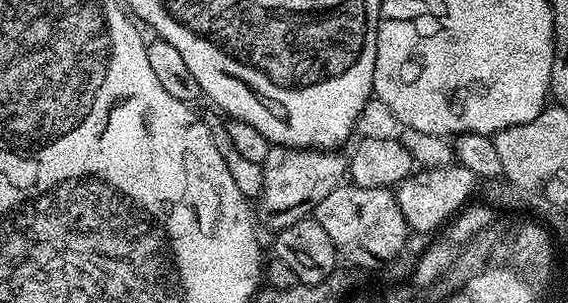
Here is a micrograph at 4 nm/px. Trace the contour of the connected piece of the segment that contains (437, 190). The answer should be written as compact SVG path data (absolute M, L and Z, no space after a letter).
M452 162L446 164L444 168L420 167L397 185L394 194L397 206L400 207L411 232L425 231L435 234L463 211L465 205L472 199L470 196L475 192L475 184L477 185L477 178L473 170L465 170L465 166Z

